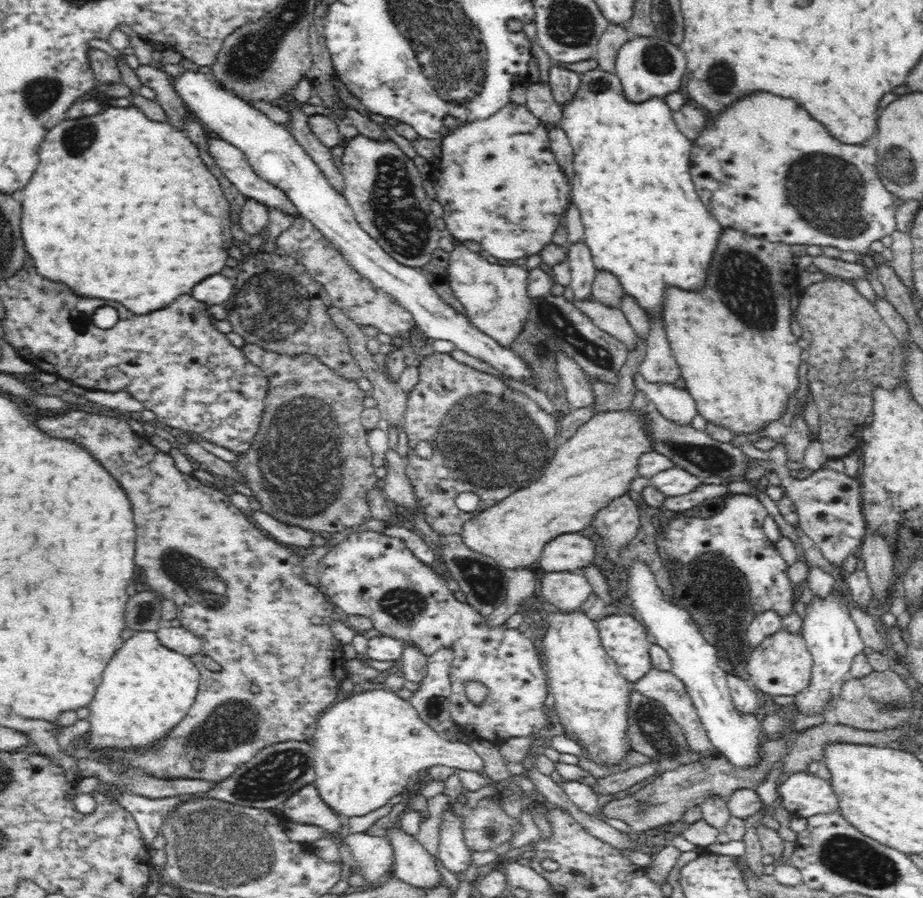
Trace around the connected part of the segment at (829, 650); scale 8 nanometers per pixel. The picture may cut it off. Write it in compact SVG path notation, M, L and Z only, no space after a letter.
M839 573L838 585L834 586L832 592L824 598L814 596L813 601L806 606L801 636L812 655L813 666L810 686L794 697L794 706L802 715L815 716L817 713L822 713L826 704L833 698L836 700L837 692L848 678L854 658L858 657L865 648L858 634L858 628L846 610L847 604L842 601L843 598L847 600L850 607L852 603L843 585L842 575Z

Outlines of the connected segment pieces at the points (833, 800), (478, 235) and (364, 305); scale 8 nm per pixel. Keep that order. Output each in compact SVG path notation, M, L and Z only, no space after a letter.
M809 771L789 776L779 800L791 816L806 819L812 815L839 812L840 805L831 782Z
M508 103L503 106L496 114L474 121L467 121L446 134L441 139L441 157L436 160L431 170L432 185L436 190L436 200L444 209L443 218L446 223L445 234L448 234L460 241L472 241L480 244L481 253L489 259L496 260L518 260L528 256L538 255L548 244L551 244L552 237L560 224L560 218L566 216L570 202L572 200L572 184L566 179L566 172L562 172L560 165L556 162L555 156L550 148L548 129L536 118L526 105Z
M296 216L292 225L278 236L276 245L284 248L288 257L302 263L314 280L326 289L332 308L340 310L340 313L351 318L358 326L374 326L379 332L389 334L396 342L415 326L412 314L353 269L344 259L342 251L336 249L311 221Z

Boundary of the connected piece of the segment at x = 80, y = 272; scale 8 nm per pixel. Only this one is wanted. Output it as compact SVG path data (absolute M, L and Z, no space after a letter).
M108 107L100 114L82 118L66 119L59 122L46 136L39 146L40 152L38 168L32 174L30 184L22 190L22 240L26 252L32 256L36 272L52 282L62 282L76 296L84 298L102 298L102 300L116 300L124 304L134 314L148 314L172 304L180 294L190 292L198 282L204 278L218 274L224 268L228 258L226 250L232 246L232 232L230 232L230 206L224 198L218 180L210 170L204 166L198 154L198 148L187 137L184 130L180 130L165 121L159 122L148 119L140 109L133 107Z

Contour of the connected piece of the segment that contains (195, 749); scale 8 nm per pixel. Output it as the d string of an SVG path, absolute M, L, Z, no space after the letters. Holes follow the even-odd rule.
M72 410L62 416L38 416L36 418L36 426L50 434L52 438L66 438L66 440L74 440L80 446L84 446L124 488L124 492L128 494L130 502L132 502L132 510L134 512L134 522L137 526L136 533L136 556L135 565L138 570L142 570L142 578L146 578L146 586L150 586L152 591L156 591L159 595L171 598L177 605L177 619L186 630L195 634L202 643L202 651L196 656L190 658L195 664L200 674L199 690L187 716L166 736L162 738L158 744L150 746L150 748L128 748L128 750L115 750L115 748L106 748L106 750L98 750L100 755L104 755L110 761L118 761L124 767L130 767L130 770L142 770L142 773L148 775L167 778L193 778L208 780L214 784L222 782L230 778L231 774L238 770L238 767L245 765L255 754L262 752L265 746L274 743L296 740L300 742L310 742L317 730L317 721L331 705L338 702L338 692L341 688L343 679L347 677L345 670L344 646L340 641L334 638L334 634L330 631L330 625L333 622L331 618L332 612L335 611L334 604L326 598L324 593L316 585L308 583L308 579L304 577L304 559L294 553L290 547L279 543L276 539L272 539L264 530L256 526L246 519L242 510L235 507L230 497L223 494L217 484L204 484L196 479L192 474L186 475L182 473L176 465L172 457L168 453L160 452L148 439L141 434L134 432L131 426L122 417L107 417L104 415L96 415L86 413L81 410ZM204 656L212 658L214 662L222 666L220 672L210 672L204 666L202 659ZM252 686L258 686L260 692L252 692ZM220 706L240 706L240 710L246 710L248 714L254 714L252 718L244 718L244 712L234 712L232 708L220 708ZM194 758L203 760L203 769L196 771L192 768Z

